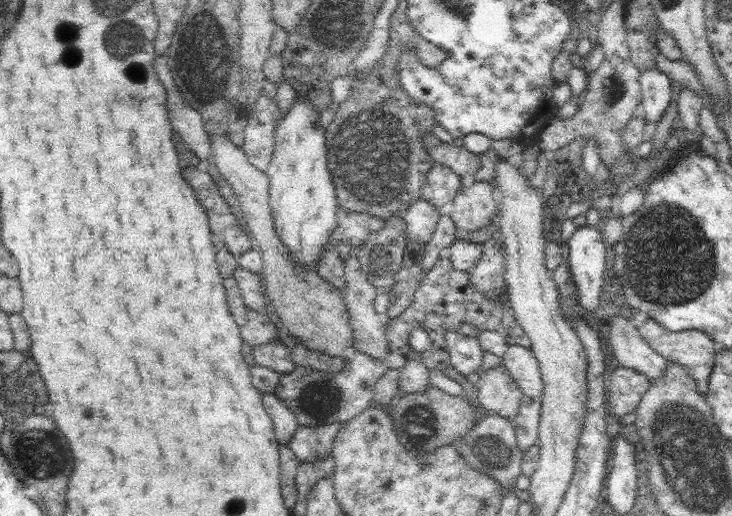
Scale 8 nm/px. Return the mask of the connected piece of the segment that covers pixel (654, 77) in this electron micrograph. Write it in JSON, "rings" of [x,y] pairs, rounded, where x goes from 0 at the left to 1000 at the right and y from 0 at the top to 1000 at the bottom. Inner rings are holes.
{"rings":[[[898,132],[873,140],[873,171],[876,171],[876,205],[881,217],[881,240],[898,240],[908,209],[917,198],[917,163],[914,151]]]}

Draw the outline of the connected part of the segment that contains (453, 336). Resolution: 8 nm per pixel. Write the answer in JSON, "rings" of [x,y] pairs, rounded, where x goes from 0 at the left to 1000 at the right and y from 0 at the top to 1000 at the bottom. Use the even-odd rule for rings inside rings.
{"rings":[[[608,643],[608,674],[613,678],[616,709],[627,725],[633,725],[633,729],[646,725],[657,709],[660,674],[654,671],[654,659],[649,651]]]}

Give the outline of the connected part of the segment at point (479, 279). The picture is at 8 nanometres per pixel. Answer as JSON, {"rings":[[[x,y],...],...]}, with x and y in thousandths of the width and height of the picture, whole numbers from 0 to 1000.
{"rings":[[[676,457],[657,473],[657,496],[649,508],[646,523],[641,523],[641,547],[657,570],[676,578],[687,574],[690,562],[690,516],[687,516],[687,488]]]}

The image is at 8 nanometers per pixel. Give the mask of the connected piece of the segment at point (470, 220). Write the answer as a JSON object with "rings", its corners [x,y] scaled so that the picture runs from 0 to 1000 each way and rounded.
{"rings":[[[649,353],[641,364],[627,364],[616,395],[619,407],[613,419],[627,453],[641,453],[671,434],[682,399],[679,376],[665,353]]]}

